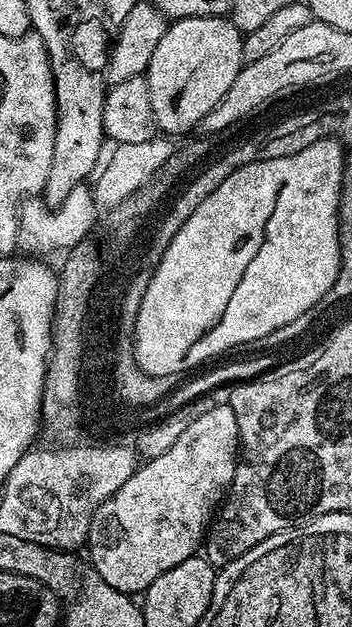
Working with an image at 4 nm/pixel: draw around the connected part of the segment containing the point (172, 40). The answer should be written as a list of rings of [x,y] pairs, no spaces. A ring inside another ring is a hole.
[[[192,17],[176,19],[167,26],[164,37],[160,37],[160,45],[156,45],[156,53],[152,53],[152,61],[148,65],[145,76],[148,81],[148,93],[152,97],[152,113],[159,132],[167,131],[170,135],[182,135],[185,131],[197,128],[216,105],[220,105],[220,97],[228,93],[232,81],[236,81],[236,73],[244,66],[242,57],[243,32],[236,30],[229,18]]]

